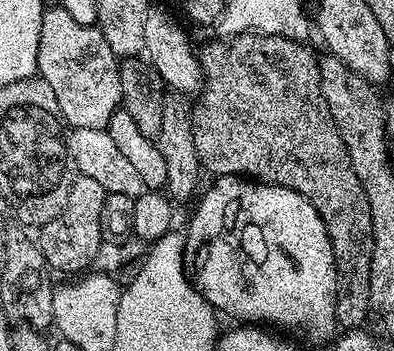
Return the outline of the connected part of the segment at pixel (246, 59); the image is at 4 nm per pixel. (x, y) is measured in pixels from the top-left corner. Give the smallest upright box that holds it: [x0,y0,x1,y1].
[191,33,373,330]

